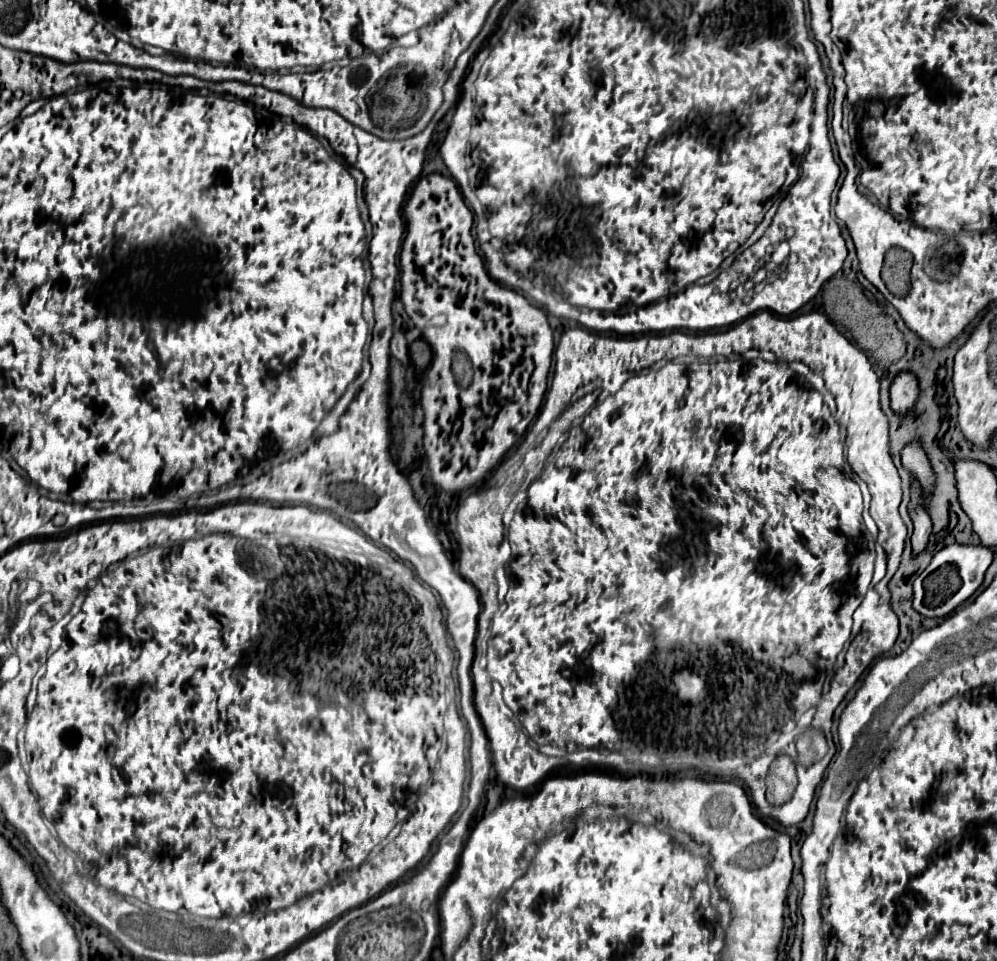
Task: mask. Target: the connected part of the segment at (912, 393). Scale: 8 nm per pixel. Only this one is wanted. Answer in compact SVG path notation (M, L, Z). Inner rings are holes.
M901 373L891 385L891 407L893 411L909 411L917 401L917 383L911 373Z

